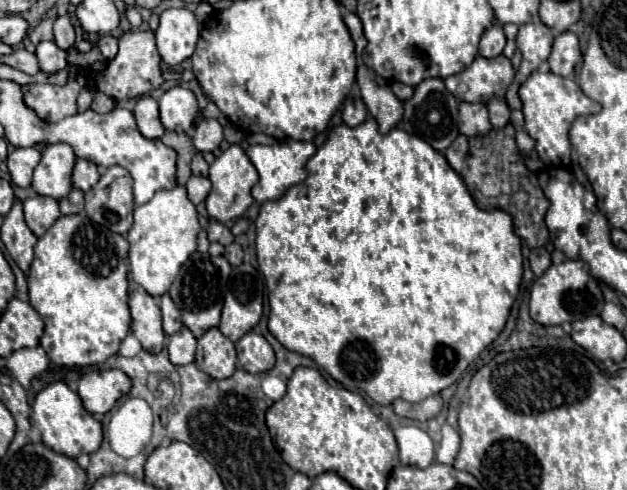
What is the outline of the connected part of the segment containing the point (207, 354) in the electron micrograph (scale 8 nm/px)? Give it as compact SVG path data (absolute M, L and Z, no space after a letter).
M210 328L202 338L198 338L196 366L212 378L228 378L236 370L234 344L222 336L218 328Z

